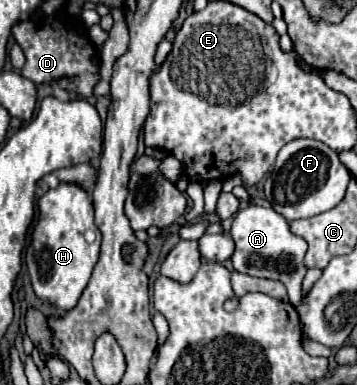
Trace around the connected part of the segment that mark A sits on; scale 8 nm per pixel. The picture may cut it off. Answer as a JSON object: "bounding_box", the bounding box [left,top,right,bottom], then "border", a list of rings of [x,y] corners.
{"bounding_box":[230,204,308,306],"border":[[[250,204],[248,208],[238,210],[238,214],[232,222],[230,236],[236,242],[236,250],[232,254],[234,270],[248,274],[248,276],[256,276],[256,278],[280,280],[288,288],[290,302],[296,306],[296,302],[300,302],[300,294],[302,294],[302,280],[308,272],[308,268],[304,264],[308,244],[304,238],[290,232],[288,220],[282,214],[278,214],[274,208]]]}

